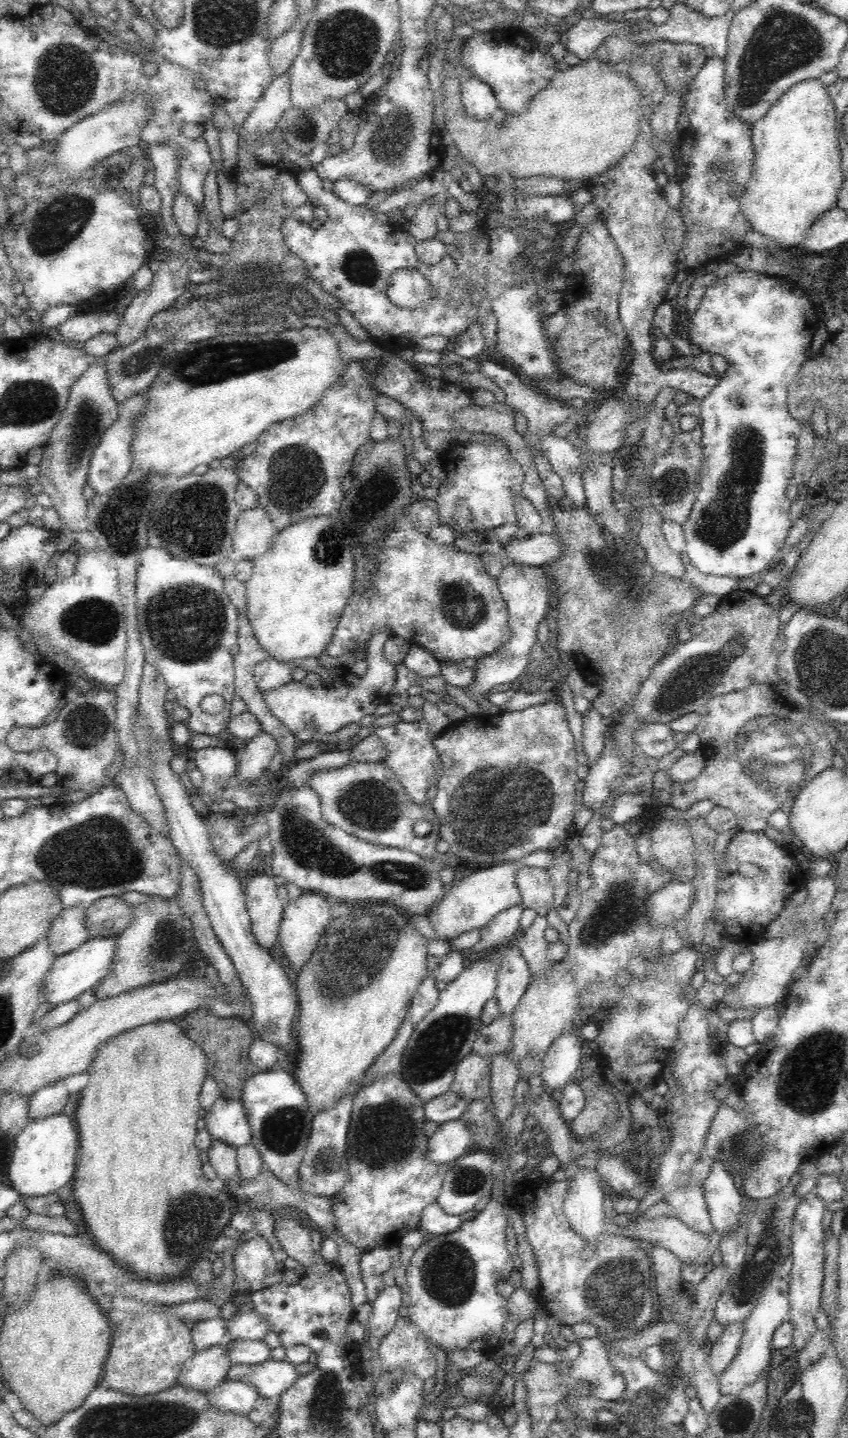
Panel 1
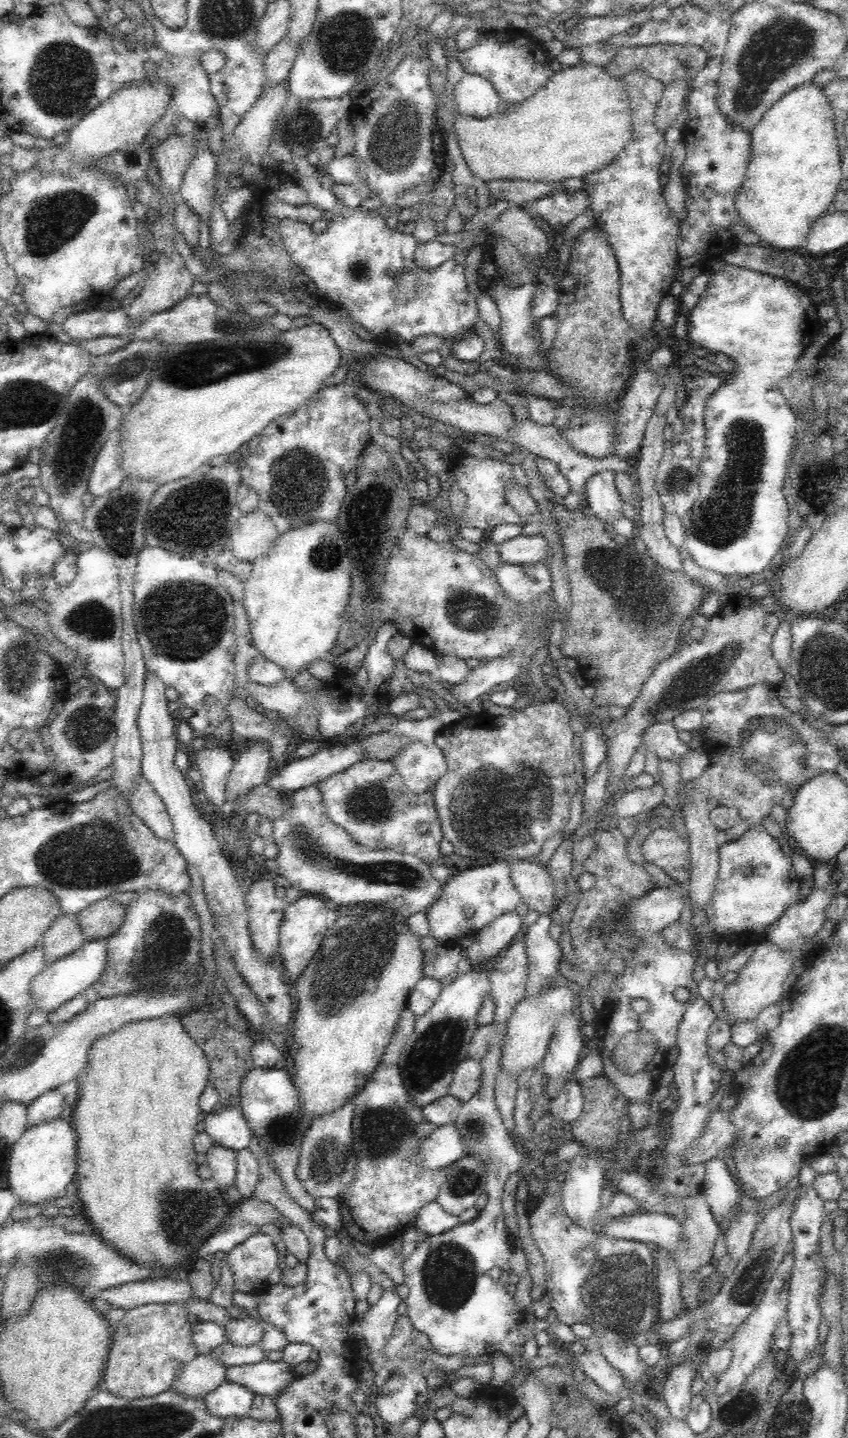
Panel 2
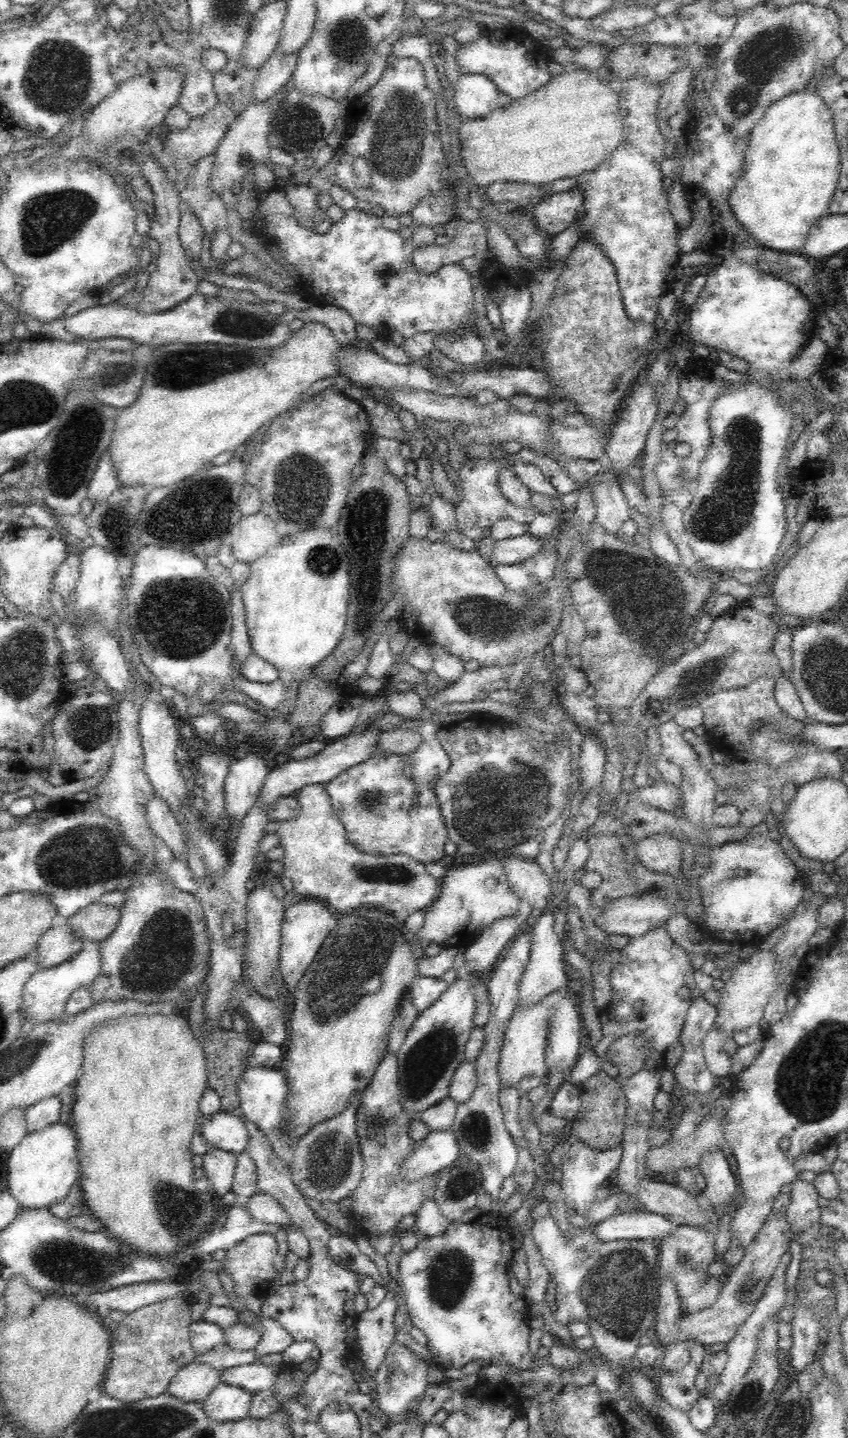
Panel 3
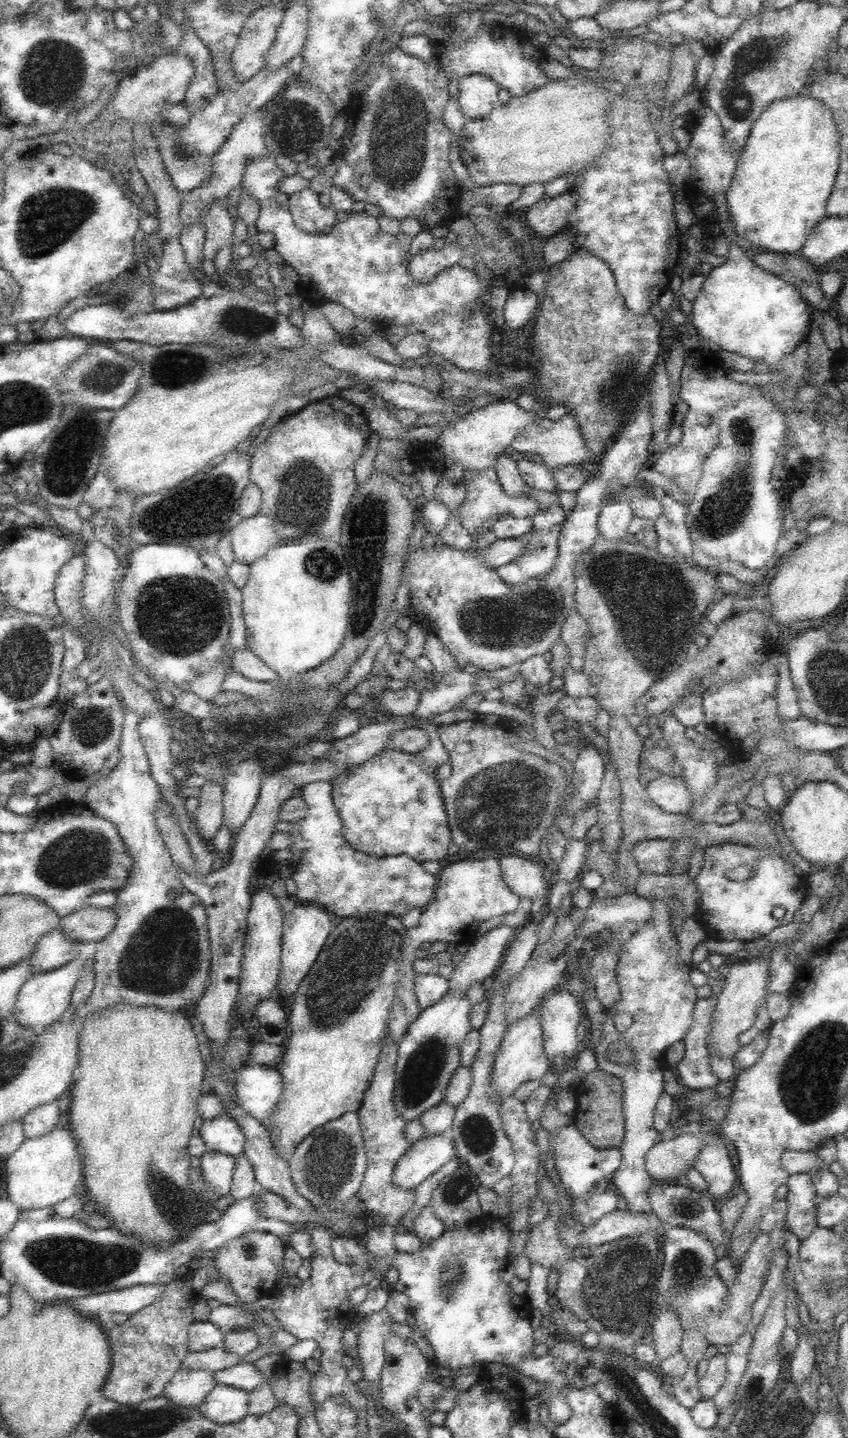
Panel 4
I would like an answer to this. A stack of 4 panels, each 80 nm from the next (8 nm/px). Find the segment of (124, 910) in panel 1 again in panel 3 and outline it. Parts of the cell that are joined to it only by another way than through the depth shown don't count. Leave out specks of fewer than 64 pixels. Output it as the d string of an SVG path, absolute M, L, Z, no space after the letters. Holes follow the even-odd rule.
M98 901L67 918L67 924L78 938L97 944L110 936L119 920L118 907Z

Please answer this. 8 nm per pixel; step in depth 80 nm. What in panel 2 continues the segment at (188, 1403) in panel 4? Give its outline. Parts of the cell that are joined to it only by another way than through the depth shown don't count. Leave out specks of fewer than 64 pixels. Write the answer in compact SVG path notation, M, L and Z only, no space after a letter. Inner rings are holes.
M212 1353L198 1355L176 1373L171 1389L188 1397L203 1398L226 1381L226 1370Z

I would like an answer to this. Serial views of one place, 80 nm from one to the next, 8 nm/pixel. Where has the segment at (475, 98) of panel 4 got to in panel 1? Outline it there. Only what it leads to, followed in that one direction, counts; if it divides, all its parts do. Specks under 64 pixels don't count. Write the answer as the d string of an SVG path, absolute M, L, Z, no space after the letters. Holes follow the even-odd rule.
M470 75L461 79L460 97L465 112L472 119L491 119L493 112L499 108L492 87Z

